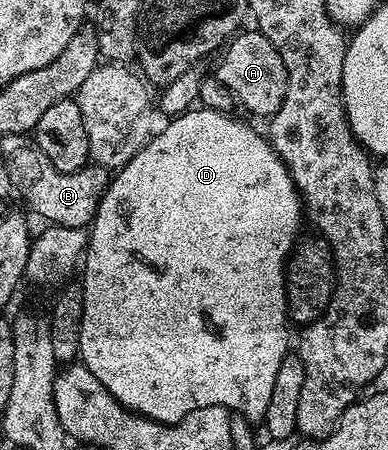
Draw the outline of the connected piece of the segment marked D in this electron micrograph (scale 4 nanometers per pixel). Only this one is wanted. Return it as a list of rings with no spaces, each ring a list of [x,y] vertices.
[[[195,106],[189,112],[183,112],[180,116],[175,116],[169,121],[170,124],[163,130],[159,136],[151,135],[149,139],[142,145],[142,149],[132,157],[124,167],[117,169],[113,173],[110,185],[106,188],[106,193],[102,196],[102,201],[96,214],[94,215],[94,223],[89,225],[88,239],[86,241],[86,249],[84,253],[84,264],[86,262],[86,280],[84,279],[84,318],[80,326],[80,353],[81,363],[88,366],[88,370],[92,370],[92,374],[96,374],[96,378],[100,378],[100,382],[115,398],[132,412],[138,412],[141,416],[146,416],[150,420],[155,420],[157,424],[175,424],[180,422],[180,418],[184,418],[192,410],[200,410],[204,406],[224,406],[229,408],[231,413],[243,416],[251,422],[265,421],[266,411],[268,410],[268,402],[272,399],[272,385],[276,382],[276,374],[280,371],[280,362],[284,362],[284,358],[291,351],[292,336],[290,340],[290,332],[286,329],[288,325],[288,317],[286,315],[286,265],[300,239],[298,231],[302,228],[302,220],[304,224],[304,209],[302,206],[302,197],[299,196],[297,188],[294,186],[294,179],[290,176],[290,171],[286,168],[286,163],[282,157],[276,154],[276,150],[271,146],[269,139],[265,135],[262,136],[250,124],[245,124],[242,120],[237,120],[237,115],[227,114],[225,112],[217,112],[211,108],[203,108]]]

